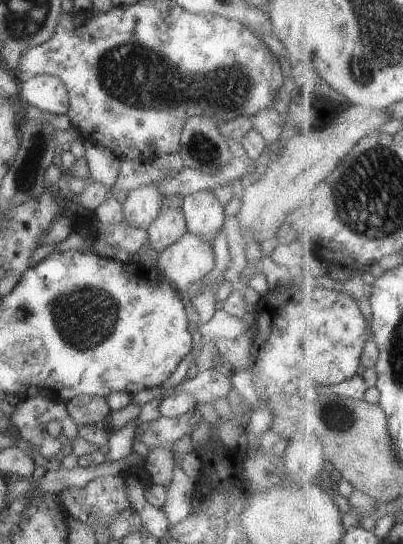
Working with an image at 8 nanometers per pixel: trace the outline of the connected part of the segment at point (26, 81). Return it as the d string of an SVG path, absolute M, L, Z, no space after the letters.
M55 75L24 77L20 83L19 99L57 115L66 113L70 105L67 87Z

